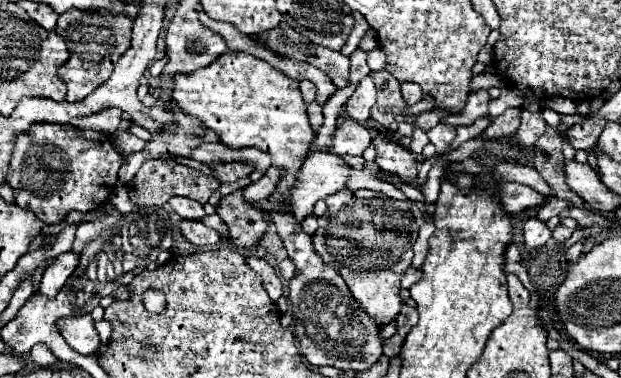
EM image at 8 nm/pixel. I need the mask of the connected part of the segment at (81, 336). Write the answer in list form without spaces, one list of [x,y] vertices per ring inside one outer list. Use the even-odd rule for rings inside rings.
[[[90,314],[62,318],[62,320],[58,320],[58,330],[72,350],[86,354],[86,356],[94,354],[102,344]]]

